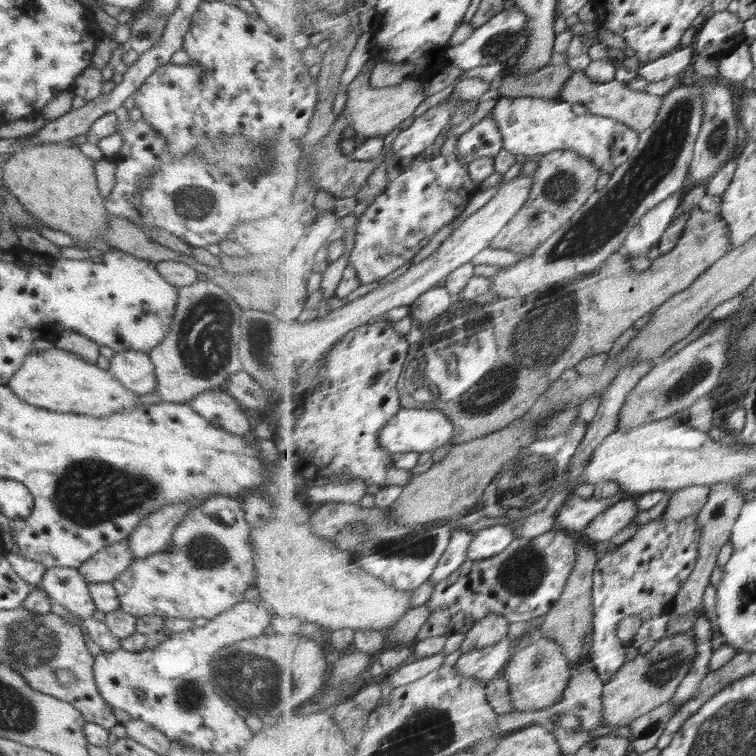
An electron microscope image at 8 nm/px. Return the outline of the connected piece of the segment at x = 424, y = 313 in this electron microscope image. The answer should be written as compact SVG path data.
M434 287L426 291L418 300L411 305L412 318L418 322L432 322L444 312L450 310L452 303L456 301L448 287Z

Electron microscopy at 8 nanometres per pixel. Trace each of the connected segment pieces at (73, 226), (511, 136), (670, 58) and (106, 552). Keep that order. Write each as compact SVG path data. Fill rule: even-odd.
M73 139L60 142L39 142L32 146L25 146L20 152L12 154L2 164L3 184L17 197L18 202L26 209L26 212L37 218L41 224L69 234L71 238L77 238L79 242L102 241L103 234L108 228L107 214L110 212L106 207L106 199L100 194L97 185L94 163L81 151Z
M501 96L493 113L504 135L505 148L511 153L536 156L555 150L577 150L597 163L602 172L613 175L635 152L640 132L615 118L592 113L577 115L573 105L558 99Z
M696 47L681 48L648 65L642 65L638 73L648 82L660 82L670 76L678 76L697 58Z
M127 539L105 546L77 569L88 583L112 582L133 561Z

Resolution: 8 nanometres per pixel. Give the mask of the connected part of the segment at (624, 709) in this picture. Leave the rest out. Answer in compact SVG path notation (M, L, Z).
M693 629L684 635L666 635L655 643L655 647L645 655L637 656L623 666L604 689L605 726L622 728L631 726L641 716L651 713L663 704L670 702L679 692L680 685L691 673L695 665L697 645Z

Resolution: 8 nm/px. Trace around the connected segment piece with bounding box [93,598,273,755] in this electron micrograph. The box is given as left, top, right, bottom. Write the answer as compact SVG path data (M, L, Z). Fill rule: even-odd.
M259 599L254 602L245 602L242 601L232 607L230 610L226 610L226 612L222 612L217 614L214 618L211 618L209 622L202 627L192 626L188 630L177 632L177 633L169 633L169 638L160 642L157 647L151 650L142 650L140 652L130 652L129 650L124 650L122 648L115 650L114 652L104 652L95 656L95 661L93 664L93 673L95 678L95 683L97 684L98 690L102 695L102 698L110 705L113 706L114 709L118 708L118 710L124 710L124 712L128 712L131 718L135 718L136 720L142 720L147 722L150 726L156 727L160 732L164 733L165 736L172 740L174 744L186 745L199 748L200 750L204 750L205 752L218 752L218 754L223 754L226 752L241 752L245 749L248 744L249 739L253 737L252 731L249 731L248 725L246 725L246 721L242 720L244 718L244 714L236 714L234 712L235 709L230 708L227 702L220 701L217 694L213 692L213 680L214 676L211 675L211 671L209 668L210 658L212 654L214 654L218 649L222 647L231 645L232 643L238 642L239 640L254 638L260 635L264 635L271 630L271 618L272 611L269 610L263 599Z

